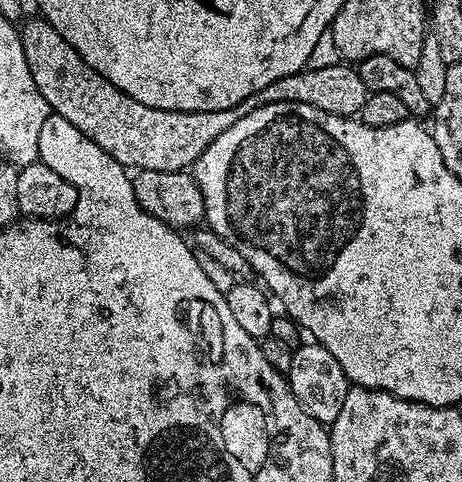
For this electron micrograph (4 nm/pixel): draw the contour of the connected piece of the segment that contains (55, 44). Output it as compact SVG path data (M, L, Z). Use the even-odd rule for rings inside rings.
M42 17L34 18L27 24L22 24L19 36L25 61L29 65L29 73L33 73L33 81L37 89L41 89L41 97L45 97L54 114L65 117L69 125L77 125L77 129L81 129L85 137L101 145L105 153L112 155L118 163L128 169L186 171L196 163L208 145L221 133L225 133L225 129L241 121L241 117L245 117L254 107L266 103L293 101L313 105L313 109L325 109L325 113L355 117L358 116L361 105L365 105L369 94L358 70L340 61L331 67L304 69L289 77L281 77L251 98L236 103L233 109L153 109L121 93L121 89L117 89L108 79L101 77L101 73L94 71L80 57L77 49L73 49L73 45L69 45L69 41L65 41L65 37L61 37L57 29L53 29L51 23Z

